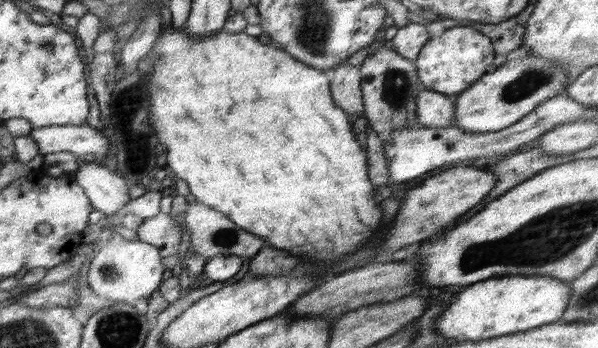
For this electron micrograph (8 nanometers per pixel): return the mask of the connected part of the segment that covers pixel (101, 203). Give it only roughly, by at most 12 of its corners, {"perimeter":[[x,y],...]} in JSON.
{"perimeter":[[94,159],[72,173],[106,216],[129,200],[127,181]]}

